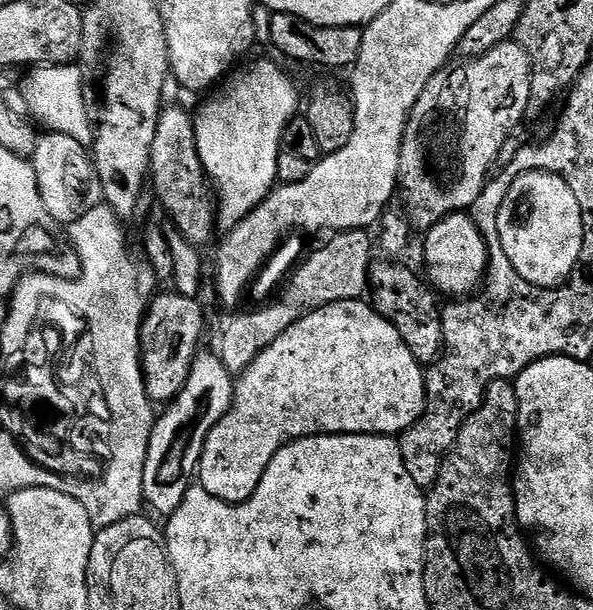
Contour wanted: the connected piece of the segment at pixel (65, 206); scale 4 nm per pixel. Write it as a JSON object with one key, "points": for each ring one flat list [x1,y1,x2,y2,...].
{"points":[[45,132,36,142,30,162,38,177,40,206,61,225,71,225,103,204,101,181,92,163,91,152,81,140,68,134]]}

